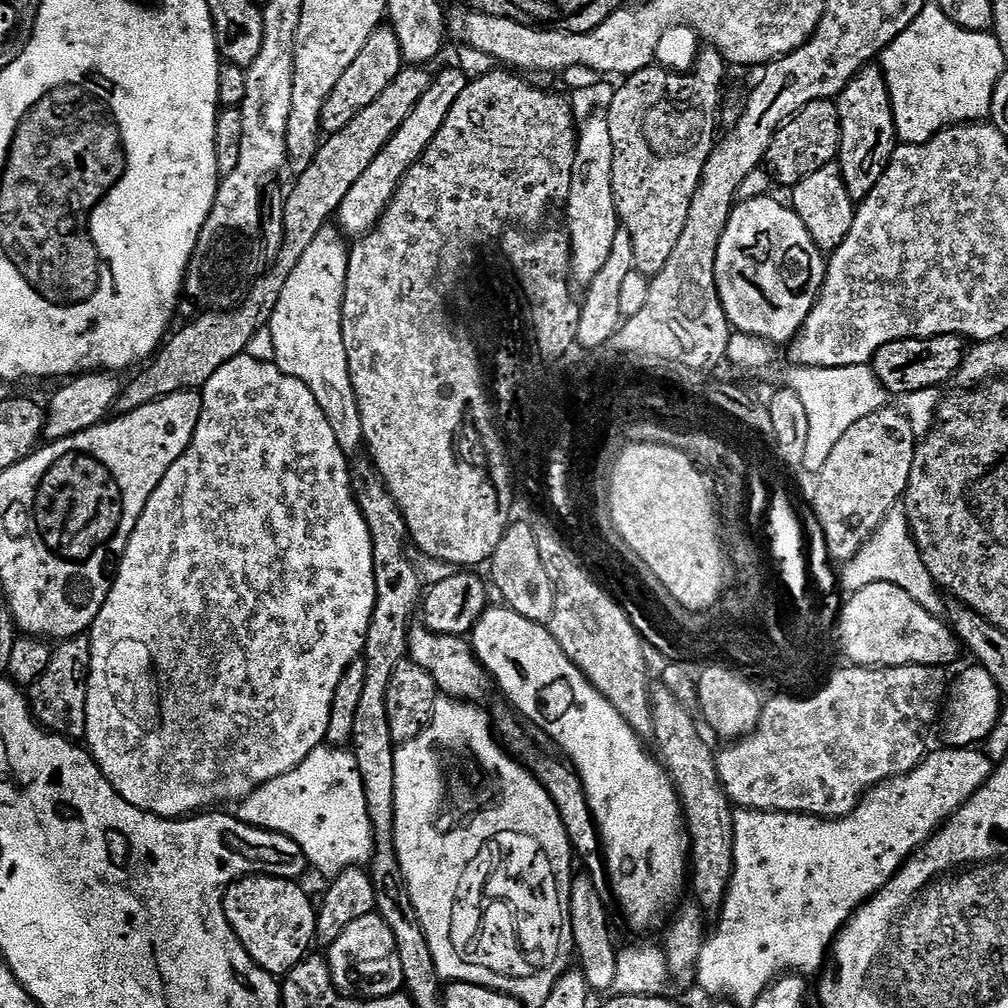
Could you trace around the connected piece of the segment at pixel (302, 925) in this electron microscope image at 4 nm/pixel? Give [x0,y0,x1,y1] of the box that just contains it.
[224,876,318,978]

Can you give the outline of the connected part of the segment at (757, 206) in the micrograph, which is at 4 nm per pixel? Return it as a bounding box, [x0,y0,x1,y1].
[716,195,826,346]

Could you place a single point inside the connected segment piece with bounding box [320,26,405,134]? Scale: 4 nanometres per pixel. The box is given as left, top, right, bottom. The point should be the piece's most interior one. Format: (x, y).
(381, 60)

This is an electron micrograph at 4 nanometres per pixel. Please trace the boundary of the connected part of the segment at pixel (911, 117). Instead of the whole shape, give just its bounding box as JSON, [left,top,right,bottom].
[878,2,1006,144]

